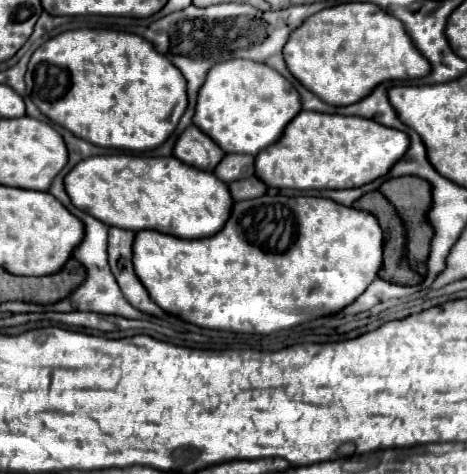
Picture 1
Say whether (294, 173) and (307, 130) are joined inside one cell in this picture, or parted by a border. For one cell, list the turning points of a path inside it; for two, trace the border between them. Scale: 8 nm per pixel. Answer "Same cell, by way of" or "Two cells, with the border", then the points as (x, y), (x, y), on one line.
Same cell, by way of (316, 146)

